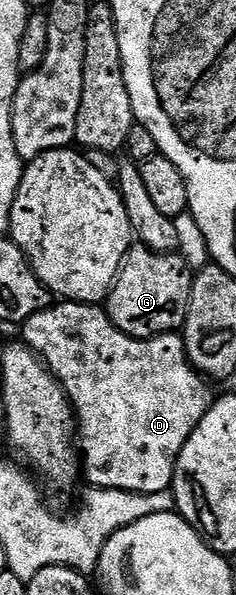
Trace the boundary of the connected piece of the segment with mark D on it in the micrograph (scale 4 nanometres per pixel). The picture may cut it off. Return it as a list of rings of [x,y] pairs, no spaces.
[[[79,301],[54,303],[48,309],[31,315],[31,319],[27,319],[23,323],[23,329],[25,329],[24,344],[28,345],[44,361],[50,373],[65,389],[65,394],[69,396],[69,402],[73,404],[75,433],[79,438],[79,456],[83,462],[84,480],[89,480],[88,484],[98,489],[122,489],[132,493],[158,493],[169,489],[173,483],[173,468],[177,465],[177,456],[181,454],[183,443],[187,443],[191,431],[195,431],[199,419],[203,419],[203,415],[207,415],[207,411],[213,406],[215,400],[215,392],[213,393],[212,389],[214,386],[197,372],[194,365],[189,363],[189,356],[185,353],[184,336],[180,332],[176,332],[144,339],[128,337],[115,327],[115,323],[111,323],[108,312],[104,308],[97,305],[86,305]]]

